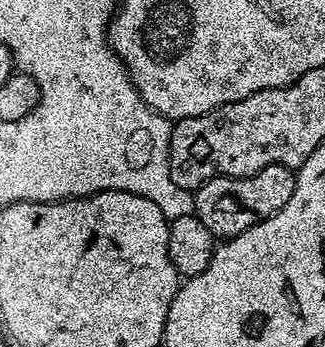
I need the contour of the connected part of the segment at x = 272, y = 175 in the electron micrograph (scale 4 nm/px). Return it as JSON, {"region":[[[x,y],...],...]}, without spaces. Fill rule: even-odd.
{"region":[[[267,166],[262,172],[249,178],[211,178],[195,191],[195,215],[206,228],[210,228],[212,237],[227,240],[246,232],[255,222],[269,218],[282,208],[294,196],[296,176],[286,166]]]}

